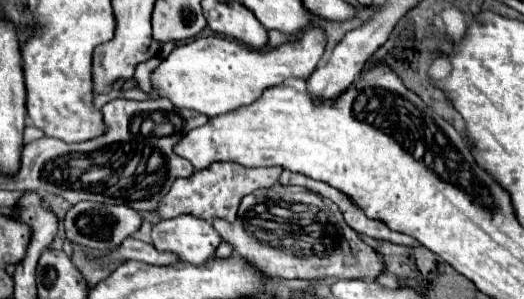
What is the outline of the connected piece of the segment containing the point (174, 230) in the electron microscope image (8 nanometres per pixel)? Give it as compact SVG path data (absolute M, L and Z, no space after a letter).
M174 217L154 225L152 241L160 251L172 251L186 263L202 265L216 253L222 237L206 219Z

